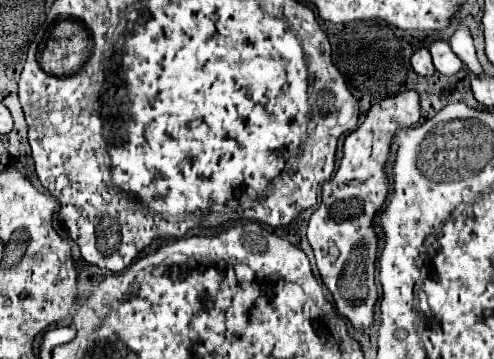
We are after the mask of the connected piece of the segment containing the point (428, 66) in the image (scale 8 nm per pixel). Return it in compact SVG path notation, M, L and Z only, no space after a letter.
M418 48L418 50L412 54L410 64L412 64L414 72L424 74L424 76L428 76L428 74L434 72L434 64L432 64L432 58L430 58L428 48Z

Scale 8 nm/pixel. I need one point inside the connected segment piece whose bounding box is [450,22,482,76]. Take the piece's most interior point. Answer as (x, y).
(461, 41)

